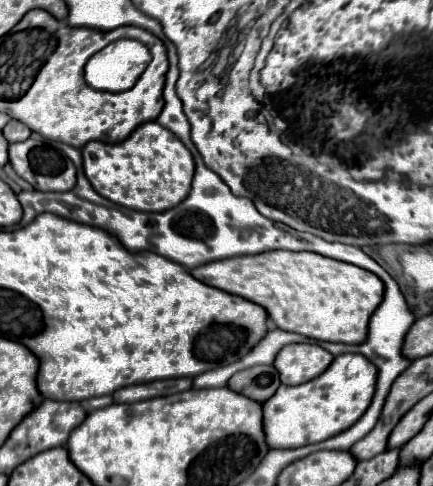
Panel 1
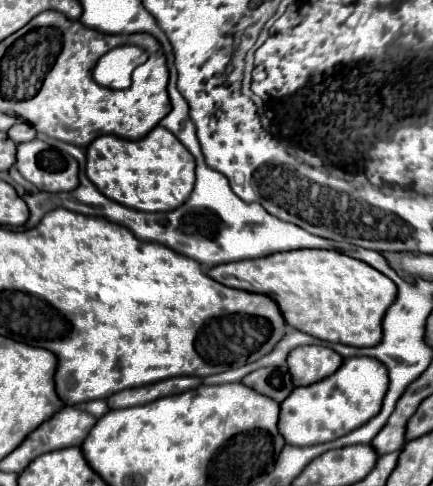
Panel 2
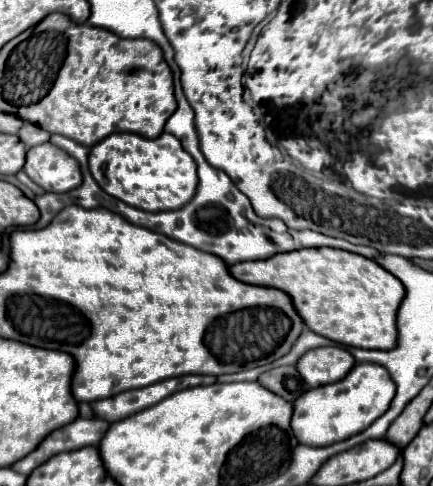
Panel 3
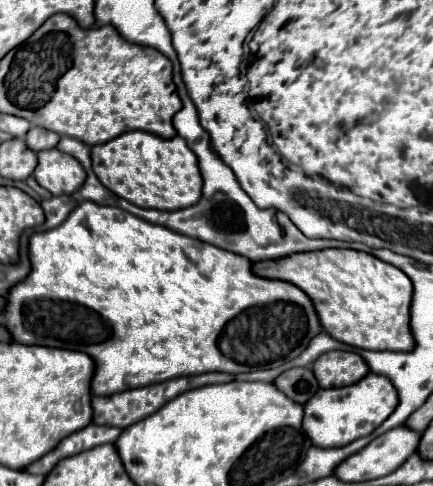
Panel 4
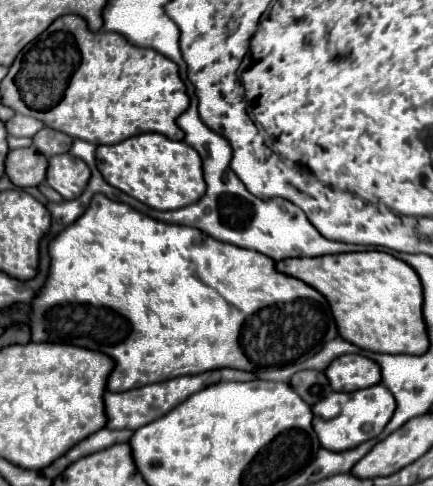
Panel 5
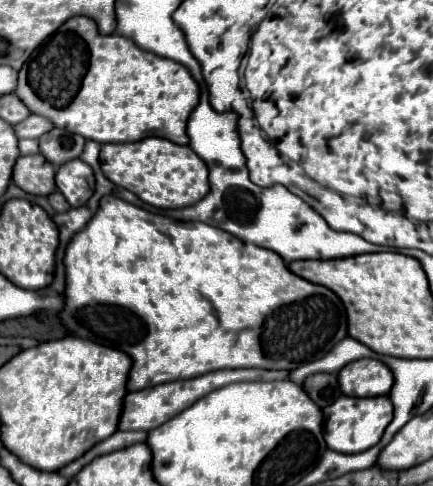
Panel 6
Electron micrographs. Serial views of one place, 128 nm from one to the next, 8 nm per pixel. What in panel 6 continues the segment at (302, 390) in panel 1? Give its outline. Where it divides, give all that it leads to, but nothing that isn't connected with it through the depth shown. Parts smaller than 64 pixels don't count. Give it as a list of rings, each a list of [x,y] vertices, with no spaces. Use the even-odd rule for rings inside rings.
[[[340,396],[340,400],[334,400],[332,404],[328,404],[328,408],[322,408],[322,412],[324,412],[324,440],[328,448],[344,454],[356,454],[380,442],[380,436],[384,434],[386,426],[392,420],[392,402],[388,396],[372,396],[372,398]]]

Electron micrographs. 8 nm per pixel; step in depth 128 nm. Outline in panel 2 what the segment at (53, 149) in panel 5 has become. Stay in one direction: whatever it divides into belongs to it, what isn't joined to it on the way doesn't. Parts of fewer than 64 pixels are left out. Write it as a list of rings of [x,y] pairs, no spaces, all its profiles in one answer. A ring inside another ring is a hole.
[[[18,122],[18,124],[14,124],[6,134],[8,134],[16,144],[20,144],[20,142],[34,140],[36,130],[34,130],[30,124],[26,124],[26,122]]]

